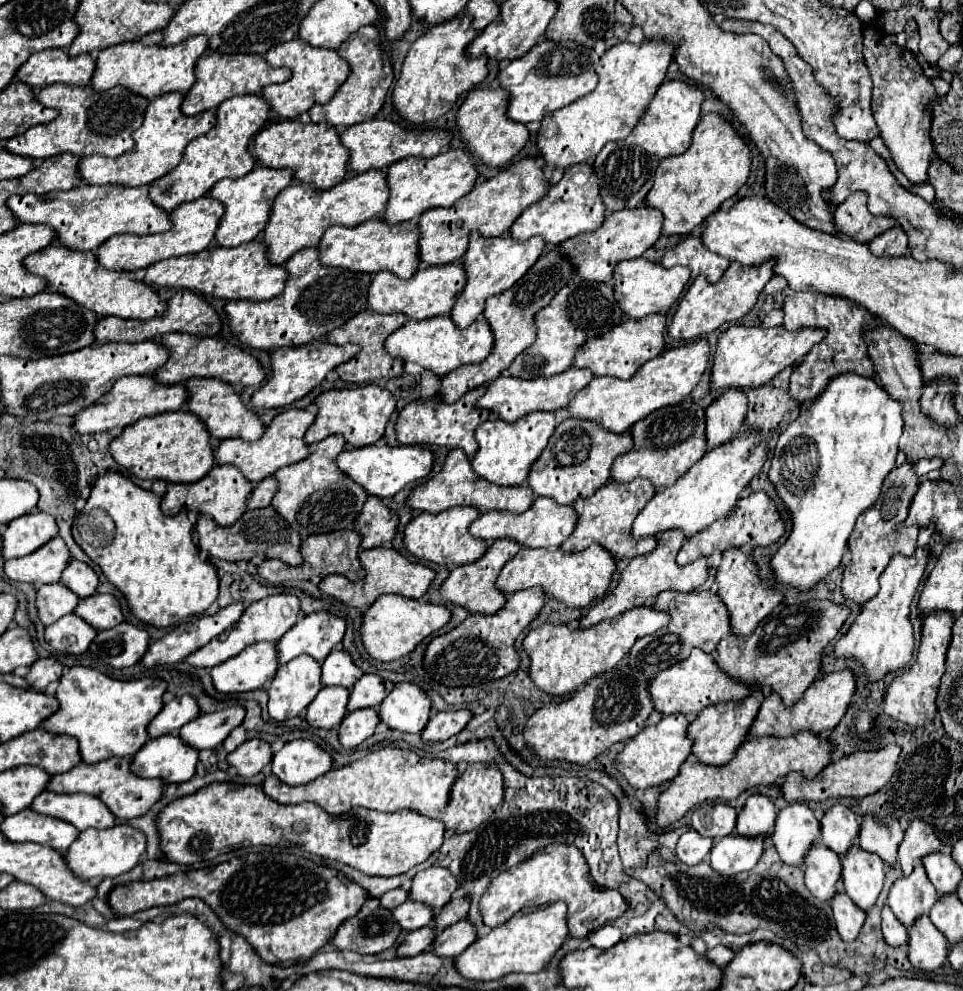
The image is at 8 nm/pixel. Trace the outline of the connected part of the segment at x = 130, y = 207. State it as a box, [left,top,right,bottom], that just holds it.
[8,185,170,251]

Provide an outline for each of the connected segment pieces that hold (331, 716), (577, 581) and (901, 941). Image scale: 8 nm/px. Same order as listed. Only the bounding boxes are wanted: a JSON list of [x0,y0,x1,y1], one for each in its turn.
[[306,687,348,729],[496,545,616,607],[882,907,908,947]]

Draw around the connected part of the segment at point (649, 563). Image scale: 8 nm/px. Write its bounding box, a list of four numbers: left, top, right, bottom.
[578,531,708,629]

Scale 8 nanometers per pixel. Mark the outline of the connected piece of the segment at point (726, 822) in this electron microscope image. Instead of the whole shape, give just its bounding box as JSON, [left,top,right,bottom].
[692,803,736,841]

